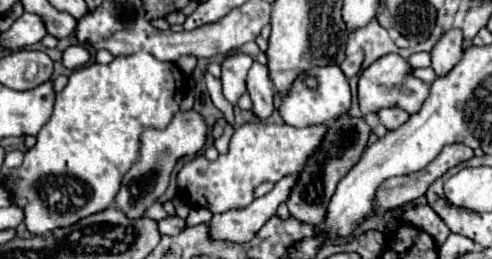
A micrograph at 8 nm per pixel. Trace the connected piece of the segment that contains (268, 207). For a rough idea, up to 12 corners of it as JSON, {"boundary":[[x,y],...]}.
{"boundary":[[297,174],[247,208],[215,214],[211,238],[251,240],[289,200]]}

